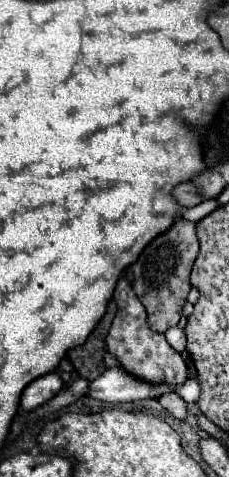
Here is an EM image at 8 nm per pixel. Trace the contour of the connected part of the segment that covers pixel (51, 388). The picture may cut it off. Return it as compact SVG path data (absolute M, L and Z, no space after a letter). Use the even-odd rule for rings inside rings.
M57 373L41 375L39 379L31 381L31 383L25 387L25 391L23 391L23 395L21 395L21 407L23 407L25 411L37 409L39 405L43 405L43 403L47 403L49 399L53 399L53 397L59 393L61 385L63 385L63 381L61 381L61 377L59 377Z

